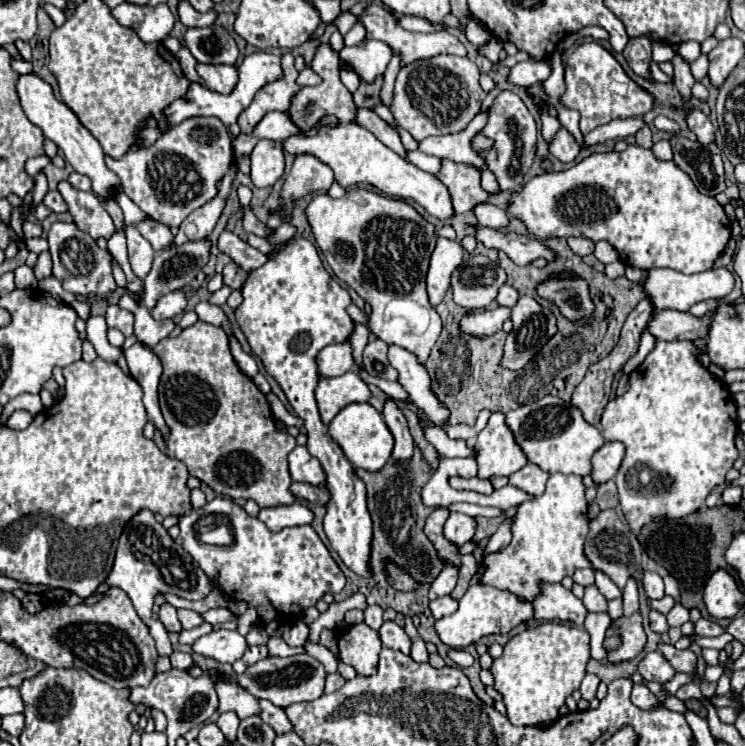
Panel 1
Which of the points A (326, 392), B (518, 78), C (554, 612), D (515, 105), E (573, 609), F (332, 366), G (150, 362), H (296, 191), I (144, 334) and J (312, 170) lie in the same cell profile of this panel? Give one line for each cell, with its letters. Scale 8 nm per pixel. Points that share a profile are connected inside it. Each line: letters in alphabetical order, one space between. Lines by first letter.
A
B
C E
D
F
G
H J
I

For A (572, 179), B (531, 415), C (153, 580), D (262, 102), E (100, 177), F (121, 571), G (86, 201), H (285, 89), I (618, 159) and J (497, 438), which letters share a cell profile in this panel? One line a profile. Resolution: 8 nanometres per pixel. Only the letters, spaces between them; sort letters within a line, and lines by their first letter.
A I
B
C F
D H
E
G
J

